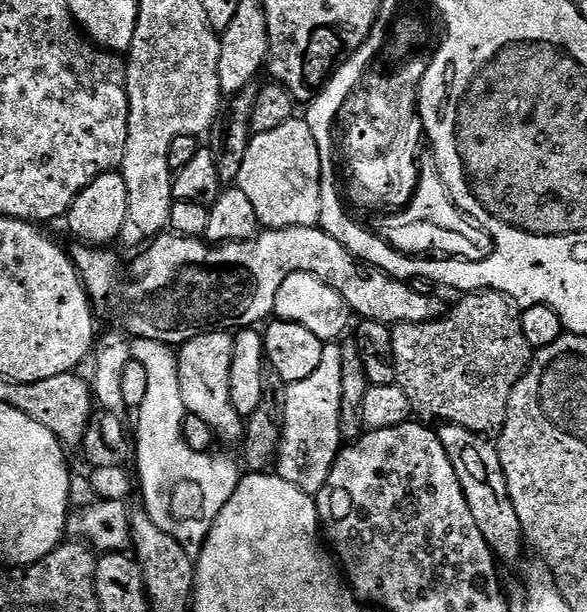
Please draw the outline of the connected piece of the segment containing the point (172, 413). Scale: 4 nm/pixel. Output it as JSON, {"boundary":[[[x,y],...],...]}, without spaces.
{"boundary":[[[166,381],[151,384],[150,393],[136,410],[138,426],[134,429],[134,457],[138,460],[136,469],[136,485],[142,488],[141,508],[150,516],[152,523],[164,531],[164,535],[172,535],[180,547],[194,555],[208,539],[220,511],[224,511],[224,503],[232,499],[240,480],[240,472],[230,461],[222,457],[214,457],[210,453],[192,451],[184,439],[184,419],[187,412],[184,399],[176,392],[175,386]]]}

